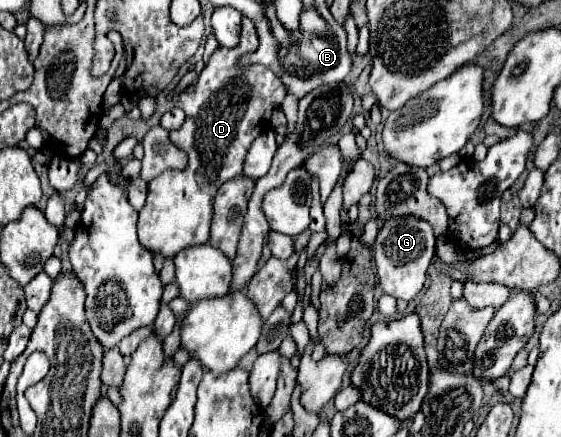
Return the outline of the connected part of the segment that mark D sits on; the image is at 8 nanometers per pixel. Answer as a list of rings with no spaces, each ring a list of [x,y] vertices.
[[[244,16],[240,42],[234,48],[218,46],[200,72],[194,92],[184,90],[174,100],[174,106],[184,110],[186,120],[178,130],[170,130],[168,134],[170,142],[188,154],[188,166],[182,170],[164,170],[148,184],[148,198],[138,218],[138,238],[150,252],[172,258],[182,248],[210,240],[218,188],[242,174],[252,140],[270,128],[270,114],[282,104],[288,90],[270,68],[260,64],[242,68],[238,64],[240,56],[256,48],[256,28],[252,20]]]

